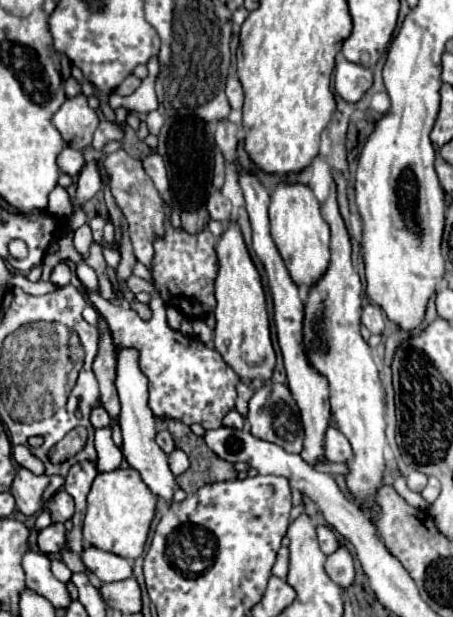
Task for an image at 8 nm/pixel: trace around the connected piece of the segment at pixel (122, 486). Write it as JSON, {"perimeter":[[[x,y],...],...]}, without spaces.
{"perimeter":[[[116,469],[110,473],[98,473],[88,493],[88,509],[82,527],[84,539],[102,551],[136,559],[144,551],[150,523],[154,517],[154,507],[156,507],[154,495],[150,495],[150,489],[142,483],[140,475],[134,469]]]}

